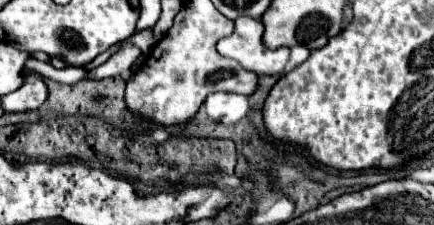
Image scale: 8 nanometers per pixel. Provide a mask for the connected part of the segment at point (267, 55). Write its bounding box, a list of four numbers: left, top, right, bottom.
[218,16,290,76]

